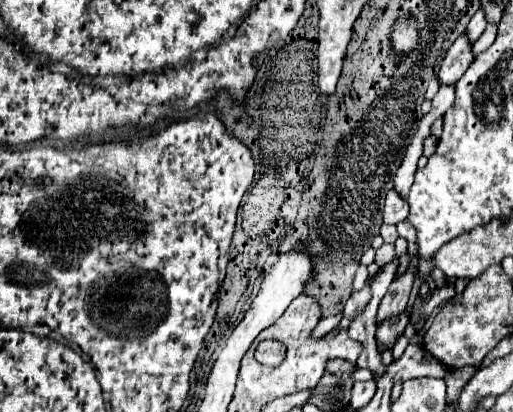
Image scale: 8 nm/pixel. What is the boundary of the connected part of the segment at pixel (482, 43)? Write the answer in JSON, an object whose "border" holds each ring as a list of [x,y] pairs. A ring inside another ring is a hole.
{"border":[[[486,26],[486,30],[484,30],[484,34],[472,44],[472,54],[474,56],[478,56],[478,54],[482,54],[484,50],[488,50],[490,48],[490,44],[494,42],[494,38],[496,38],[496,32],[494,30],[490,30],[490,26]]]}

